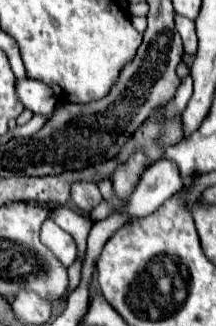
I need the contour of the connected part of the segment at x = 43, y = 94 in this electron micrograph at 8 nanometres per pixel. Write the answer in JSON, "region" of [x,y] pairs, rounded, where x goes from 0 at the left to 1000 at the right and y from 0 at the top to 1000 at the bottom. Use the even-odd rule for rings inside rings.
{"region":[[[79,242],[79,298],[153,347],[236,347],[264,316],[236,267],[171,242]]]}

